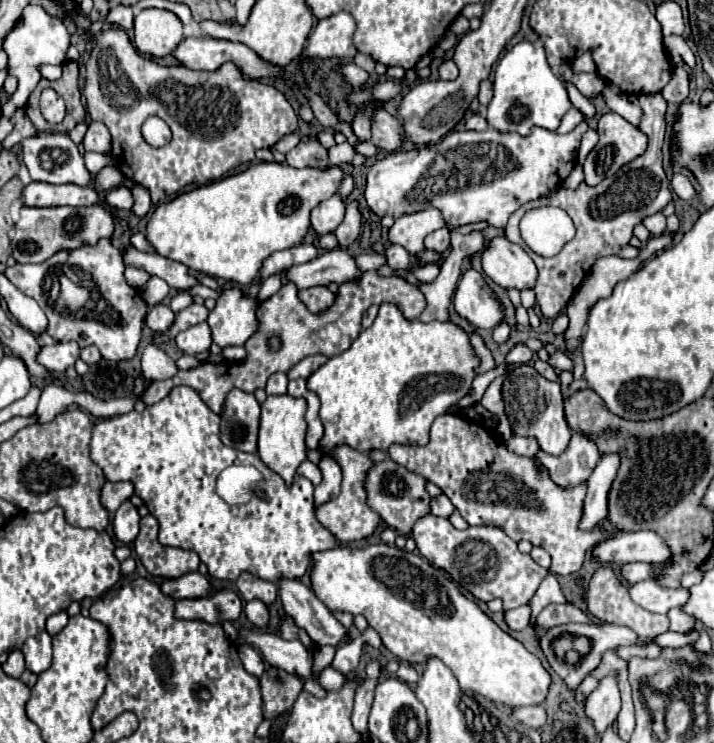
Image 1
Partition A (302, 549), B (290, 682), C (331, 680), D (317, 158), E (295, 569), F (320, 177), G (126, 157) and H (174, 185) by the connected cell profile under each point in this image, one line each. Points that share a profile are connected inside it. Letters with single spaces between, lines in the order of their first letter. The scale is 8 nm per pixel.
A E
B
C
D
F
G H

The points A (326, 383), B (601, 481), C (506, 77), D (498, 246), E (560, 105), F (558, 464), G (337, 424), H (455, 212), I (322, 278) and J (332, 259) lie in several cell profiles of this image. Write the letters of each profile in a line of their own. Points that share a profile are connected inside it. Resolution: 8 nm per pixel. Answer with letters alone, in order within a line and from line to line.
A G
B
C E
D
F
H
I J

